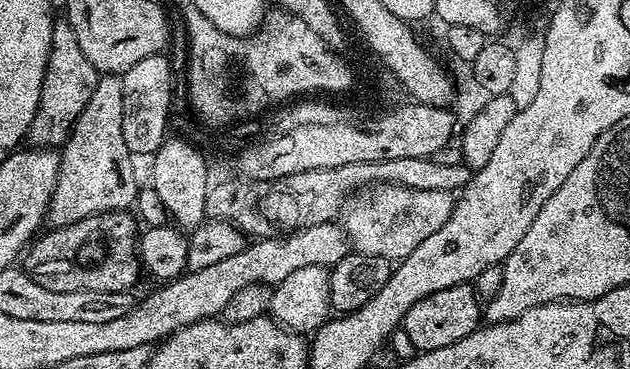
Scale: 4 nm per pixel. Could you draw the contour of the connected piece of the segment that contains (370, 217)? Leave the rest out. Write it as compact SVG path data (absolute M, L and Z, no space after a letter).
M373 184L345 203L342 227L348 233L349 245L355 251L399 262L445 224L453 207L454 196L450 192L410 190L410 186L401 184Z

